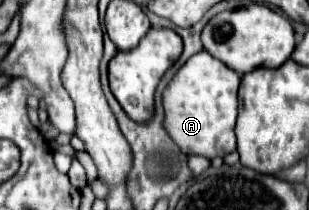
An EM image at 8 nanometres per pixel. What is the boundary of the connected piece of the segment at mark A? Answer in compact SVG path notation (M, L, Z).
M206 50L188 58L188 62L176 72L164 90L164 126L184 154L216 158L236 150L234 124L238 114L238 86L240 74L210 56Z

